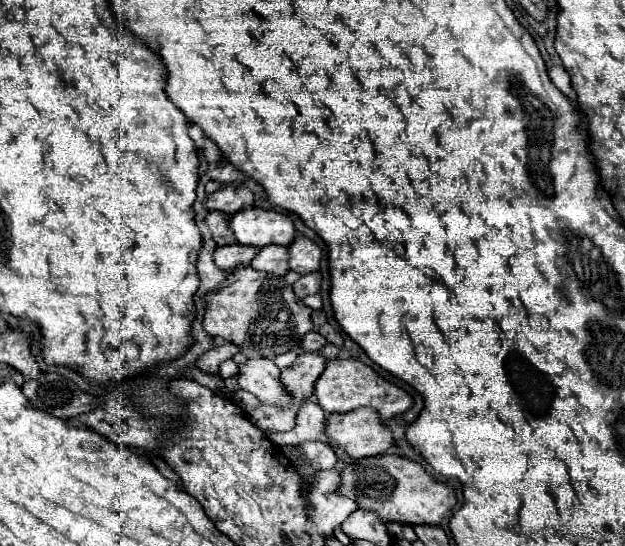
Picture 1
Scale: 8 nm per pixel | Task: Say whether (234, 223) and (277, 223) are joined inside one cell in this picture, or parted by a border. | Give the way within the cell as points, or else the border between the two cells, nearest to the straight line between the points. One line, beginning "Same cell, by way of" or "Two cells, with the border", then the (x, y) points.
Same cell, by way of (256, 224)

